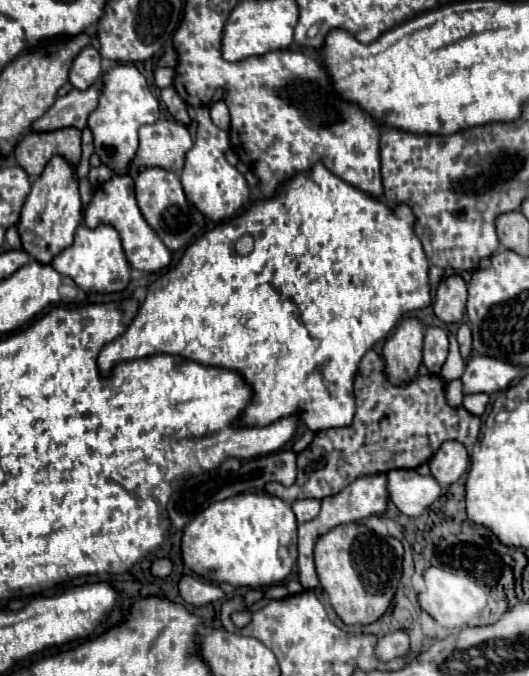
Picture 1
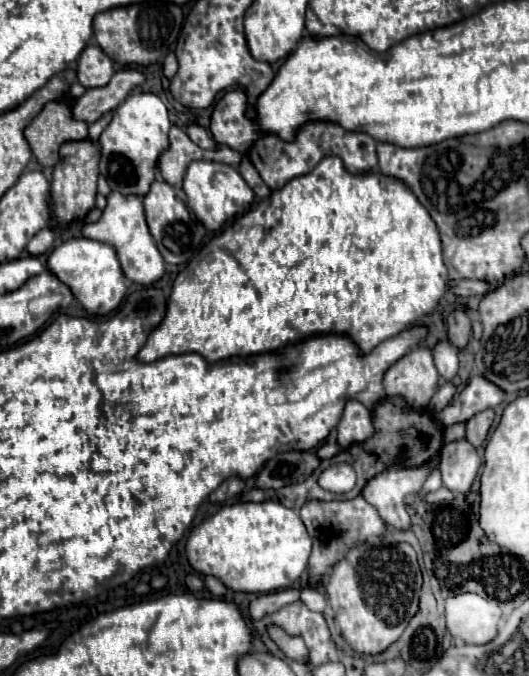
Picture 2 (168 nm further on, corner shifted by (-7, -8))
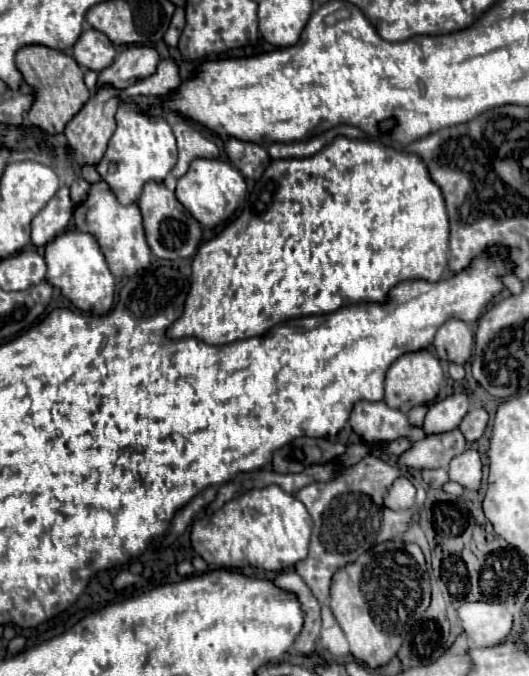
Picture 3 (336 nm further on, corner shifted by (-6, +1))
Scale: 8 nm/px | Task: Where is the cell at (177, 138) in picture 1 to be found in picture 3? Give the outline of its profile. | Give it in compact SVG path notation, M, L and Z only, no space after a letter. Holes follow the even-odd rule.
M176 122L172 130L178 140L178 162L172 170L174 178L180 178L186 174L192 158L218 158L220 156L218 146L212 140L204 138L198 130L190 128L186 122Z

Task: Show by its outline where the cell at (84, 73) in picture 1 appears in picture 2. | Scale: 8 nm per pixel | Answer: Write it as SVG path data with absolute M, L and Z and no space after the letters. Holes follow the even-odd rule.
M87 45L77 59L77 79L83 87L103 87L113 77L113 61L101 51L99 45Z

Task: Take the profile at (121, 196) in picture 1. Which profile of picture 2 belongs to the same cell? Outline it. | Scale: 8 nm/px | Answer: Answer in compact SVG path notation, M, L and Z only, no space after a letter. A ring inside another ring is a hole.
M111 191L107 197L107 207L103 209L99 221L95 223L83 223L81 233L87 239L97 239L103 243L113 243L113 249L117 251L117 259L121 263L121 269L125 271L125 277L131 279L133 283L149 285L157 279L161 279L165 271L163 257L149 233L145 213L143 213L143 199L141 197L125 197L117 191Z

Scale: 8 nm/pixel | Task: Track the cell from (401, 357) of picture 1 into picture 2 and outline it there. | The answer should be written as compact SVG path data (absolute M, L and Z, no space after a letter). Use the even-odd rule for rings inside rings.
M417 347L385 373L383 387L387 397L403 397L407 407L423 411L437 391L439 373L433 363L433 353L427 347Z

